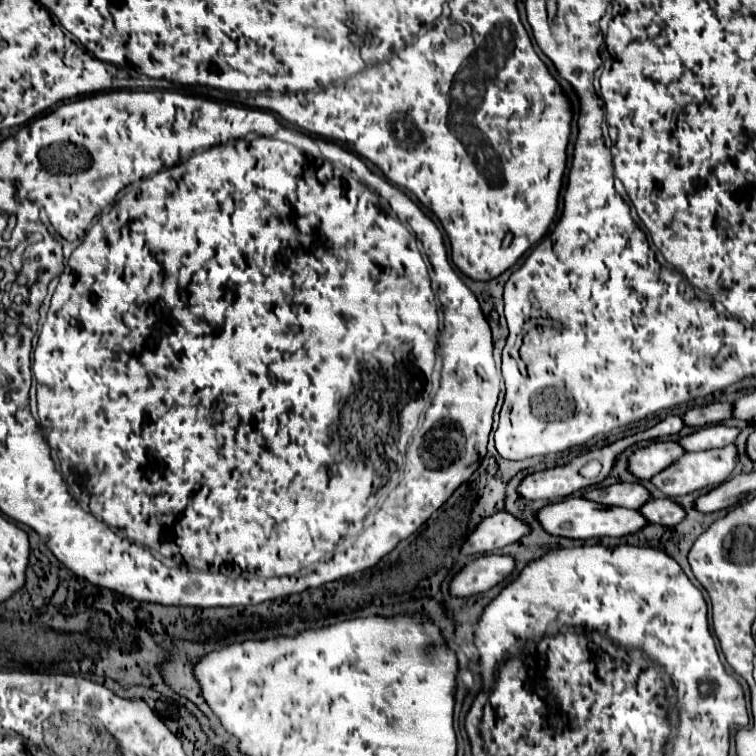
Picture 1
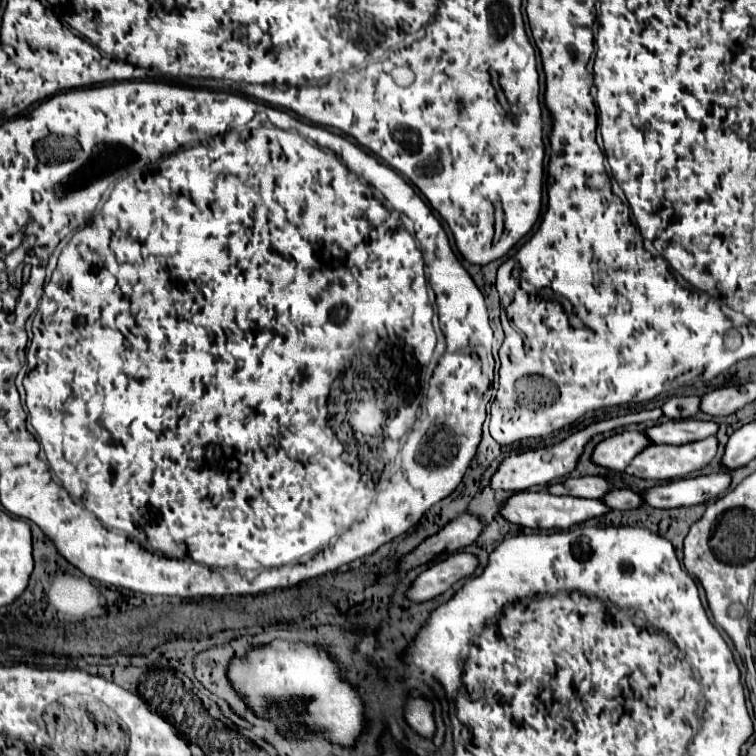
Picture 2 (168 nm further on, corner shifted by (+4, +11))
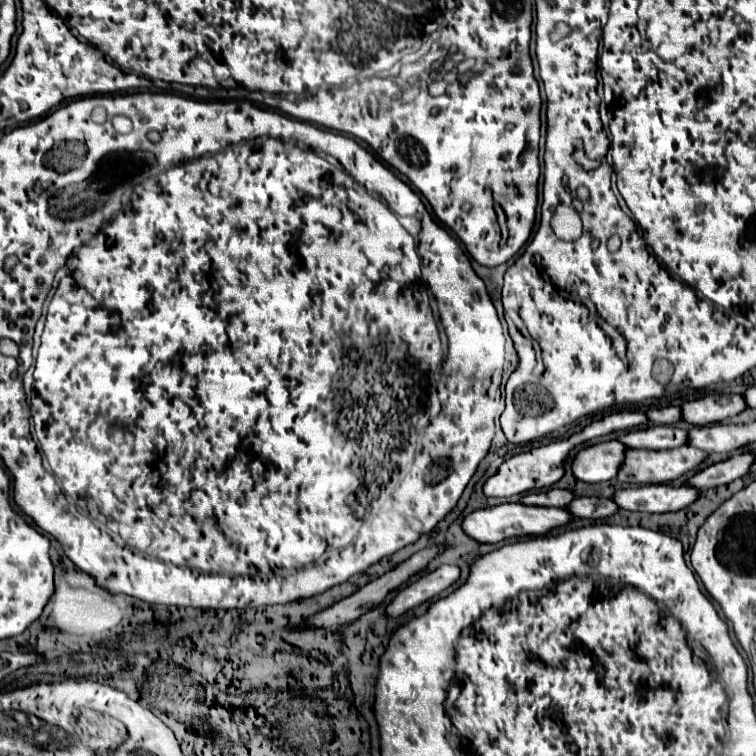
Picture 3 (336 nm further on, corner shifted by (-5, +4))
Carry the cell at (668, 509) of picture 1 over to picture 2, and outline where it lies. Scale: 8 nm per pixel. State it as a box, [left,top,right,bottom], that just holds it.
[603,489,643,509]

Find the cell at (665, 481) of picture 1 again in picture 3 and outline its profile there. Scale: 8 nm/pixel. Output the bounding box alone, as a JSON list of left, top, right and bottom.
[618,446,708,484]

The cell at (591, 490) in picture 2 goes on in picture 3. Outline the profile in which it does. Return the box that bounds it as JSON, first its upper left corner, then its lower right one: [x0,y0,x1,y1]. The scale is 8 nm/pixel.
[520,488,576,508]

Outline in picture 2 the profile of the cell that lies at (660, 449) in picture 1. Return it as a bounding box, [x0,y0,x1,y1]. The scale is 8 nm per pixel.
[591,431,651,471]

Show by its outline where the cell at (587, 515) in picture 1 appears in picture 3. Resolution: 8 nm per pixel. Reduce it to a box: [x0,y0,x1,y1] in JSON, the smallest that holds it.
[462,502,574,542]

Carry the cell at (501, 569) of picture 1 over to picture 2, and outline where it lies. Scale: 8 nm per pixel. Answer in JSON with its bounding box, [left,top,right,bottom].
[407,553,477,601]

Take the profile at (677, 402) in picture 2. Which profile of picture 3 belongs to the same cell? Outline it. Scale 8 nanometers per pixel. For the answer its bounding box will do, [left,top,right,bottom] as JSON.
[648,406,682,424]

